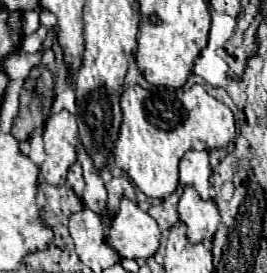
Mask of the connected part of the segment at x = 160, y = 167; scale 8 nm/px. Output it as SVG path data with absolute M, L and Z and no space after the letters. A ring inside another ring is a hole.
M134 85L122 93L120 107L122 107L122 125L120 125L120 137L114 147L116 165L124 169L128 177L132 179L132 183L150 199L164 199L176 191L178 163L186 151L190 149L210 151L210 149L226 147L234 139L234 133L236 133L232 111L224 103L208 95L202 85L194 85L190 89L168 89L168 87L144 89L140 85Z

